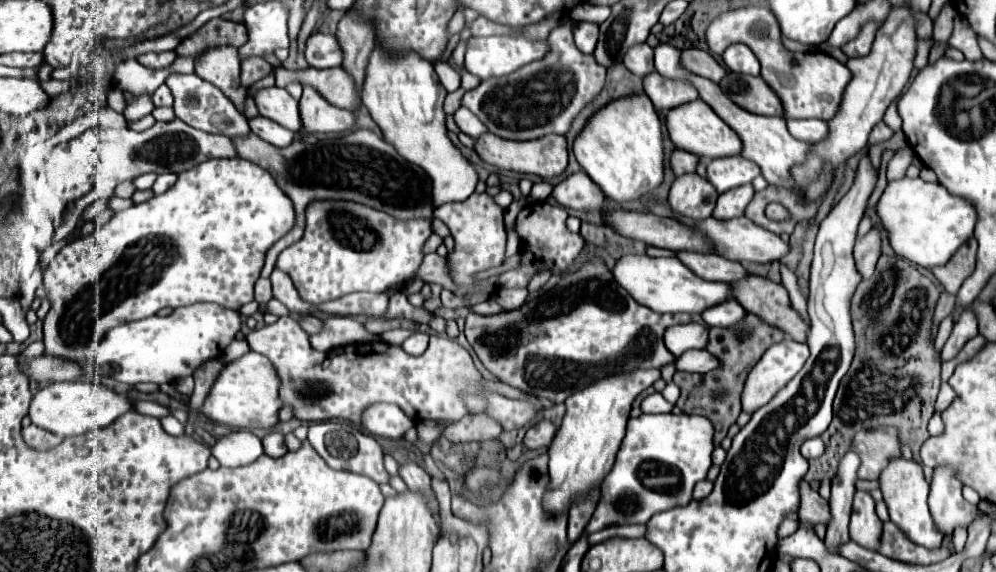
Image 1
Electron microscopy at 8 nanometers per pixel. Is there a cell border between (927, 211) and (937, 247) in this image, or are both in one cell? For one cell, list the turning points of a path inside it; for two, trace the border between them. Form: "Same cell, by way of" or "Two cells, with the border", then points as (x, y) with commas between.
Same cell, by way of (929, 223)

